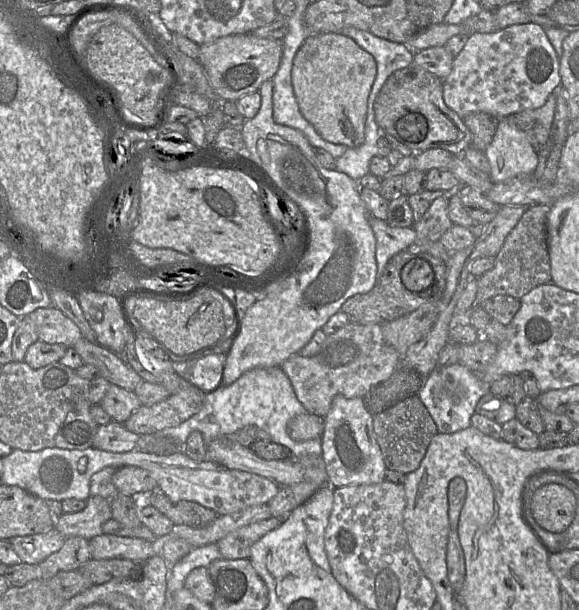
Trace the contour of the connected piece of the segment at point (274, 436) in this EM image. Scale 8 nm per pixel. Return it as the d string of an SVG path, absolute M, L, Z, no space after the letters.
M280 366L254 368L243 373L231 385L220 385L217 389L206 393L202 408L193 416L177 426L165 428L156 433L184 445L191 432L199 431L207 445L219 436L237 433L244 427L253 425L266 430L271 441L287 447L291 452L291 458L321 456L321 437L307 441L294 441L287 433L288 422L296 415L304 413L308 412L297 399L289 378Z

